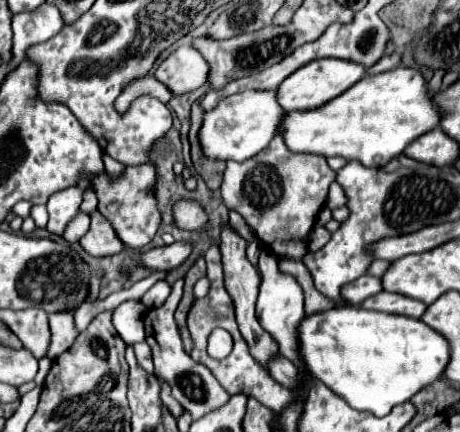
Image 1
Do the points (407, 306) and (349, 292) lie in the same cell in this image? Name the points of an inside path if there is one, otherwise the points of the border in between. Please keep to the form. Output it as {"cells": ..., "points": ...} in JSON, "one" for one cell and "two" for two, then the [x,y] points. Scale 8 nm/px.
{"cells":"two","points":[[361,306],[361,304],[366,299],[369,299],[370,297],[373,297],[374,295],[381,293],[383,290]]}

